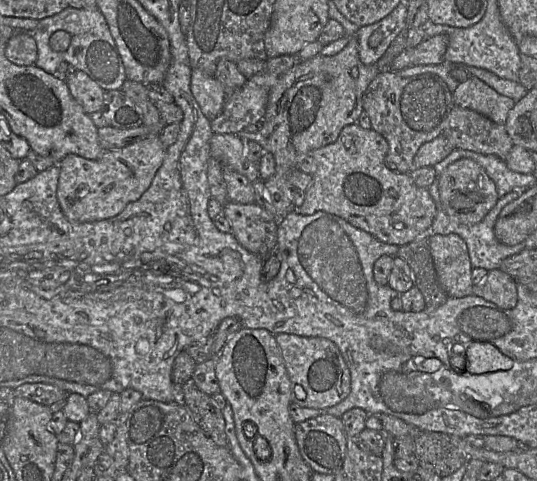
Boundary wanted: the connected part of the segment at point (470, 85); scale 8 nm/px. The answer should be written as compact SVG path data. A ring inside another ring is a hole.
M475 76L460 82L452 93L454 105L480 113L491 121L504 124L515 101L499 94Z

